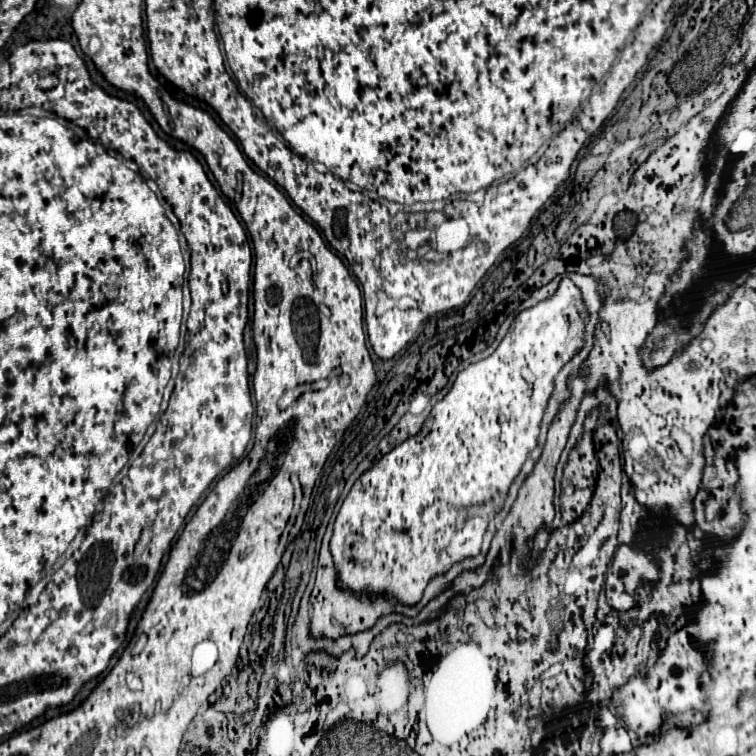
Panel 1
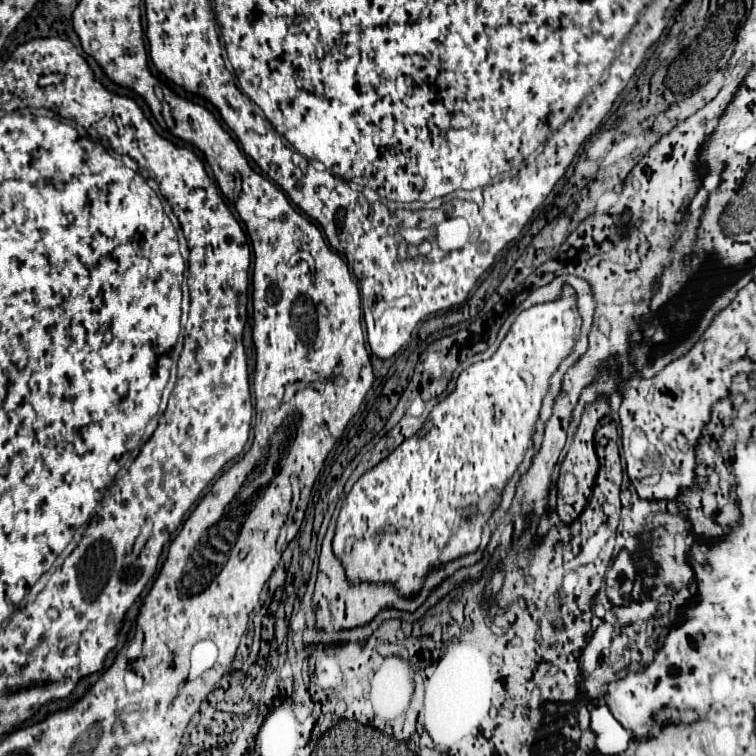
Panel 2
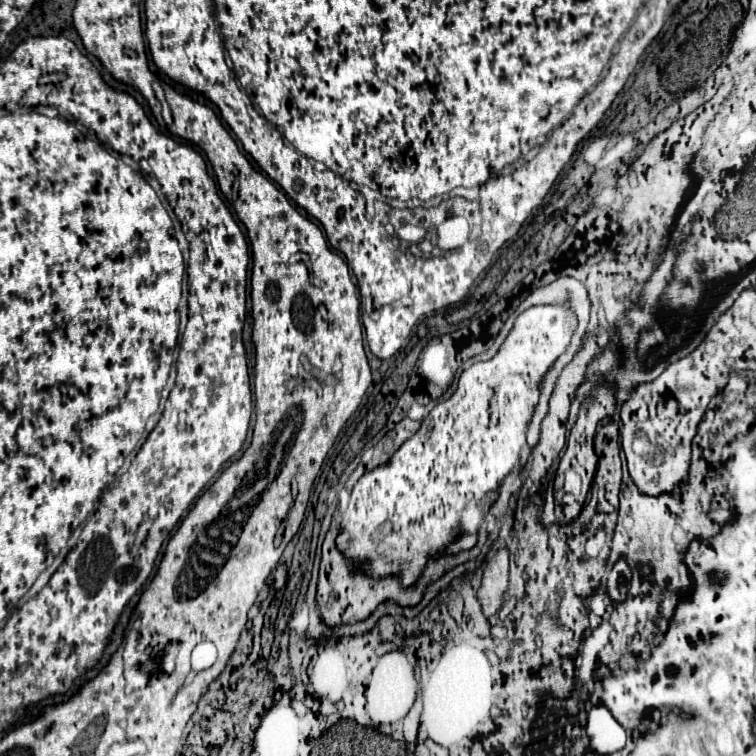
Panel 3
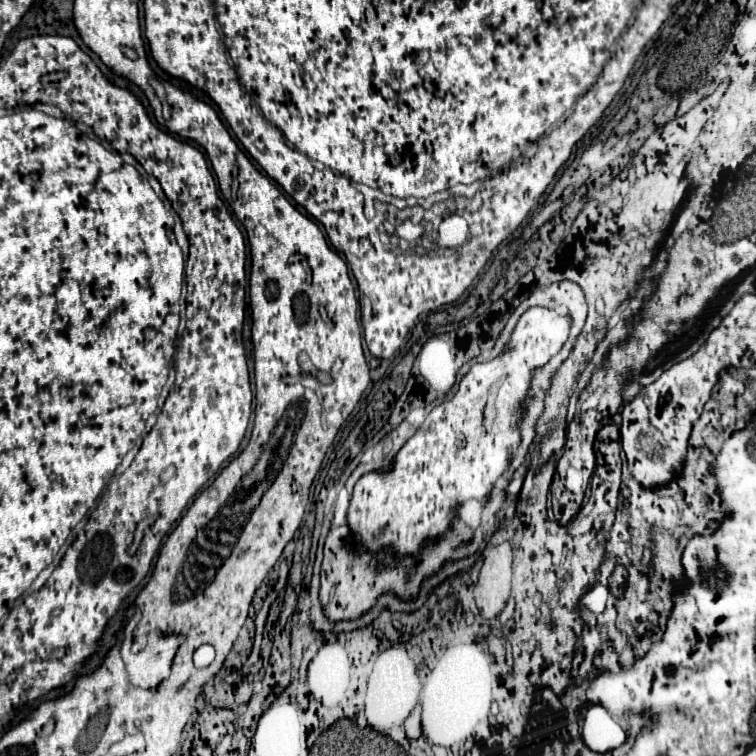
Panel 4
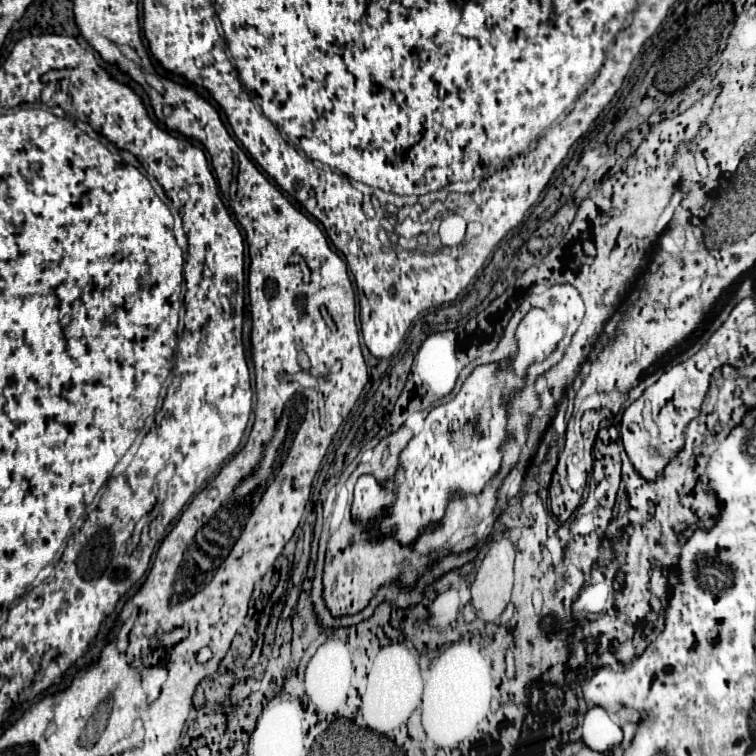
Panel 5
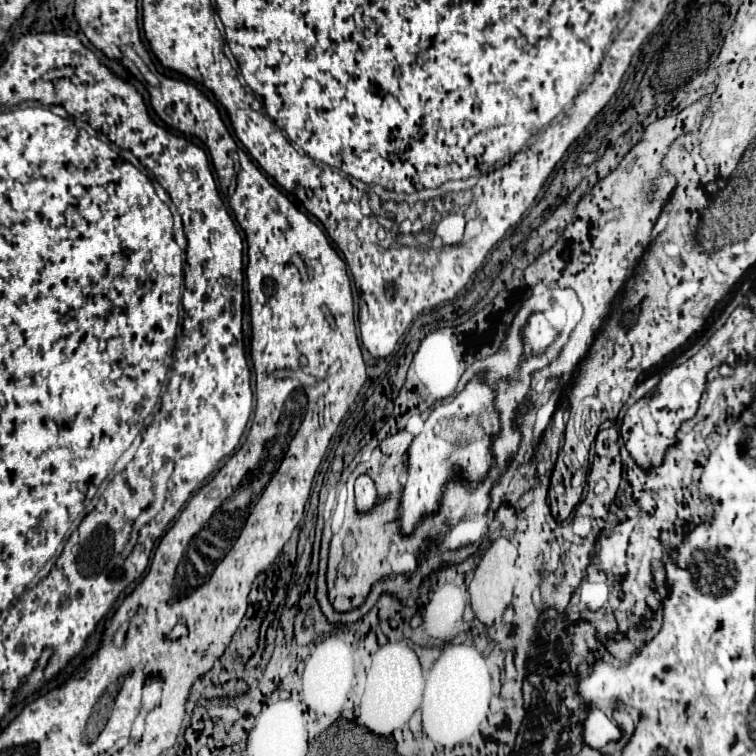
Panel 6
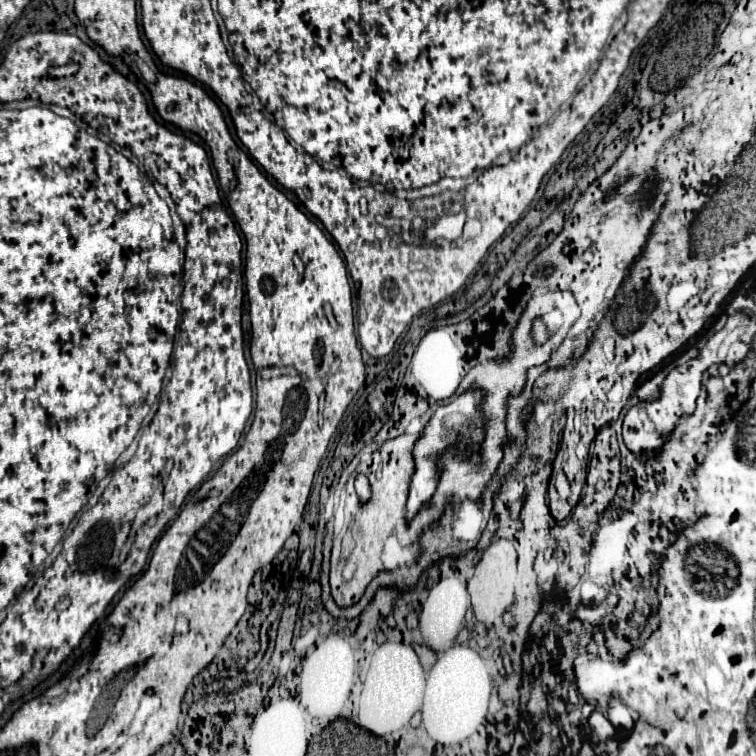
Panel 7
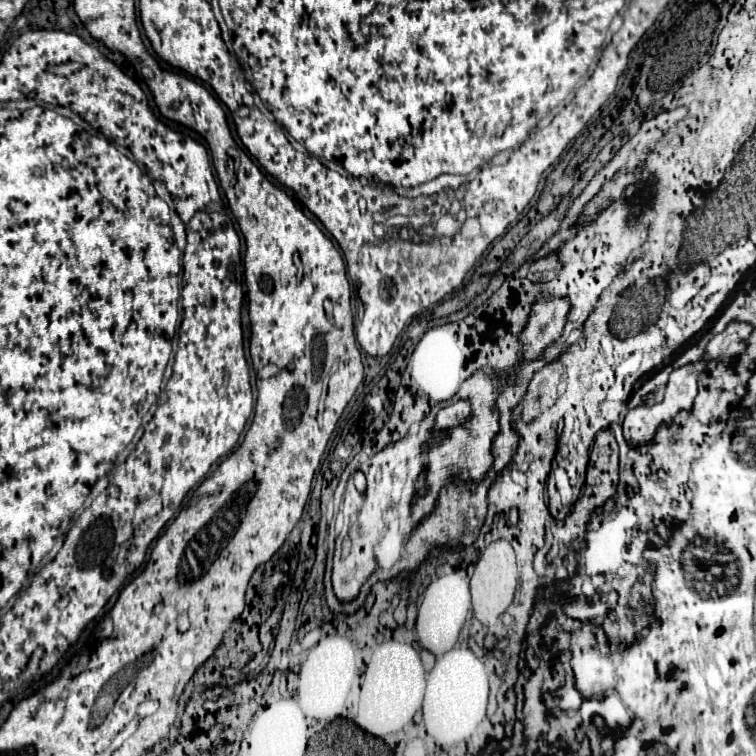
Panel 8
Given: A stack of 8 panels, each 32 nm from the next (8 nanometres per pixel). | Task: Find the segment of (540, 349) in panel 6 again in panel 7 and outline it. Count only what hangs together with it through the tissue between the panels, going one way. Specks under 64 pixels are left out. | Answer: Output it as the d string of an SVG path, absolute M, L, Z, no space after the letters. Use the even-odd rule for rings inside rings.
M536 318L532 322L532 340L534 340L534 344L542 346L548 338L550 338L550 328L546 326L546 322L542 318Z

